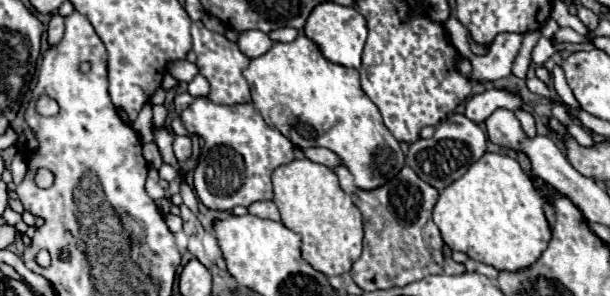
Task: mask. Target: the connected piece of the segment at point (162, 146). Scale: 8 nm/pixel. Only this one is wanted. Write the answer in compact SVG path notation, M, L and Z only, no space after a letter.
M154 126L152 132L154 132L154 142L158 144L158 150L160 150L160 154L162 154L162 160L164 160L166 164L170 164L170 166L176 166L178 160L176 160L174 152L172 152L174 134L172 134L166 126L162 126L162 128L156 128L156 126Z

